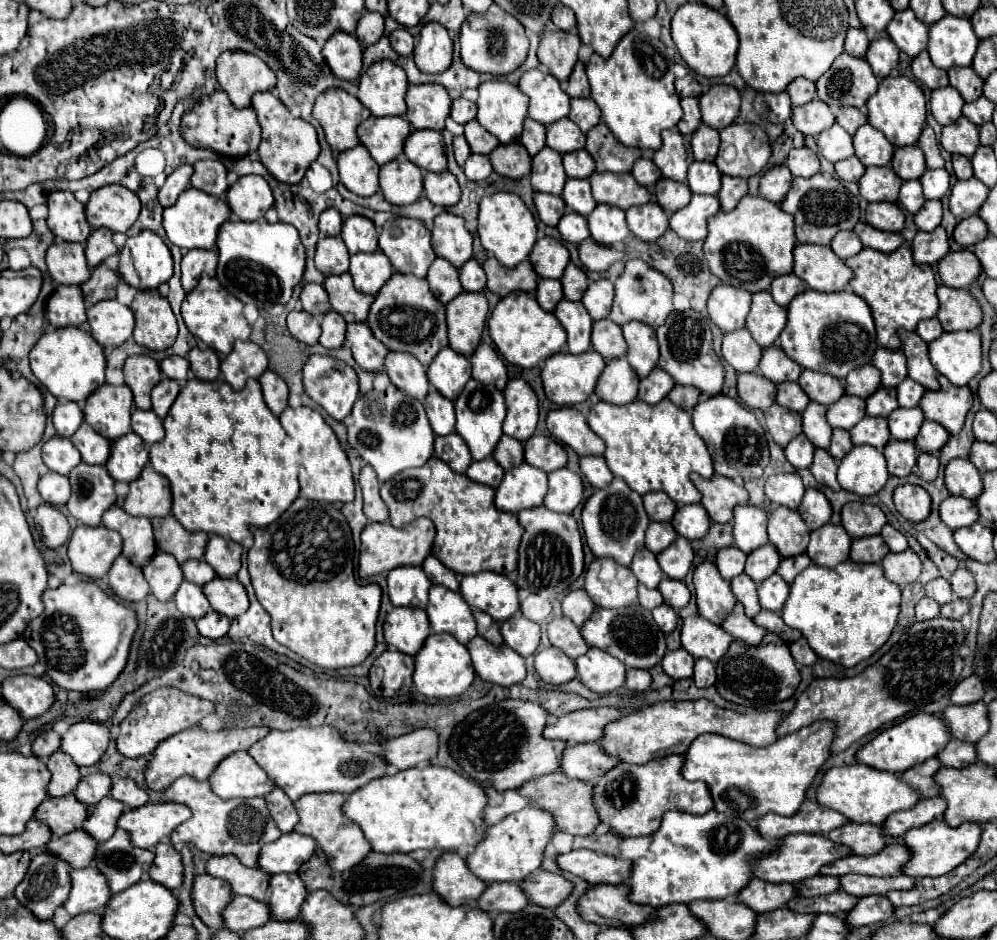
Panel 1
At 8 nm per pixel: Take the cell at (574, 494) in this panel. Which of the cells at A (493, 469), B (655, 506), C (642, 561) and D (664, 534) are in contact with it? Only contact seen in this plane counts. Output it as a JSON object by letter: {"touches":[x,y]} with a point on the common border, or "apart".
{"A":"apart","B":"apart","C":"apart","D":"apart"}

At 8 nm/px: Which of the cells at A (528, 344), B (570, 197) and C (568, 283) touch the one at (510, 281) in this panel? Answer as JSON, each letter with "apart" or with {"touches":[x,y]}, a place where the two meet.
{"A":{"touches":[515,290]},"B":"apart","C":"apart"}

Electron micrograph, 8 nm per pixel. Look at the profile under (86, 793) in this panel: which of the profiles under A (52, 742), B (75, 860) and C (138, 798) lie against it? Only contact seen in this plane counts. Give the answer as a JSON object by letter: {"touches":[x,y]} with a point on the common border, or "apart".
{"A":"apart","B":"apart","C":{"touches":[111,786]}}

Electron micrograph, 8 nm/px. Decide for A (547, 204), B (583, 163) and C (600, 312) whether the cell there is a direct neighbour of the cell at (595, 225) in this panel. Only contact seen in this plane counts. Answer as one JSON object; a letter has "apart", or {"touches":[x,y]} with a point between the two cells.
{"A":"apart","B":"apart","C":"apart"}

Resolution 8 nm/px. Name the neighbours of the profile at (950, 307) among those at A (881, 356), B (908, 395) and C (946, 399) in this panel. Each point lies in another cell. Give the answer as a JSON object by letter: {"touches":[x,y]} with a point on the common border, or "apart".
{"A":"apart","B":"apart","C":"apart"}

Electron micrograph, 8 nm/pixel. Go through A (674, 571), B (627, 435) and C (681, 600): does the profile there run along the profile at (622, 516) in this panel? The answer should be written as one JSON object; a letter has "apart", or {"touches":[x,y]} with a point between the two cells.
{"A":"apart","B":{"touches":[628,485]},"C":"apart"}

